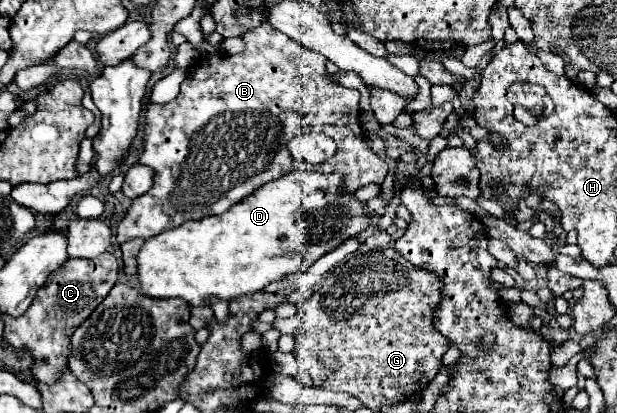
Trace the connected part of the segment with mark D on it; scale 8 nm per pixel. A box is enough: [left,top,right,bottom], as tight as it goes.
[138,170,374,306]

